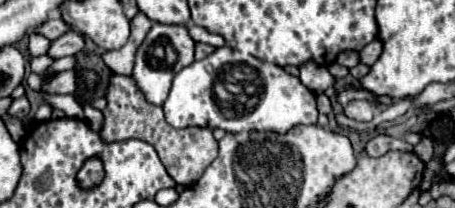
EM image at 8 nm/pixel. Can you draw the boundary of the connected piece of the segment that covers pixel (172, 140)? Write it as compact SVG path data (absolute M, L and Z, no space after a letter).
M112 75L108 81L108 107L104 109L104 129L102 139L104 141L124 141L124 139L142 139L150 143L162 165L166 167L168 175L178 185L192 185L200 179L204 169L216 159L218 155L218 143L212 137L212 131L200 129L200 127L186 127L186 129L174 129L164 123L162 107L152 107L144 95L140 95L140 89L132 81L132 77L124 75Z

